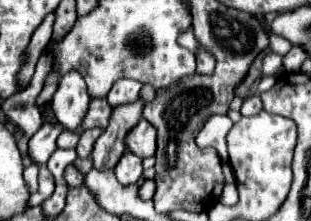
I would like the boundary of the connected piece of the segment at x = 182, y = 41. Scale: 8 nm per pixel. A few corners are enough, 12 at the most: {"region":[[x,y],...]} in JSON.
{"region":[[192,27],[181,33],[178,43],[196,54],[199,43]]}

